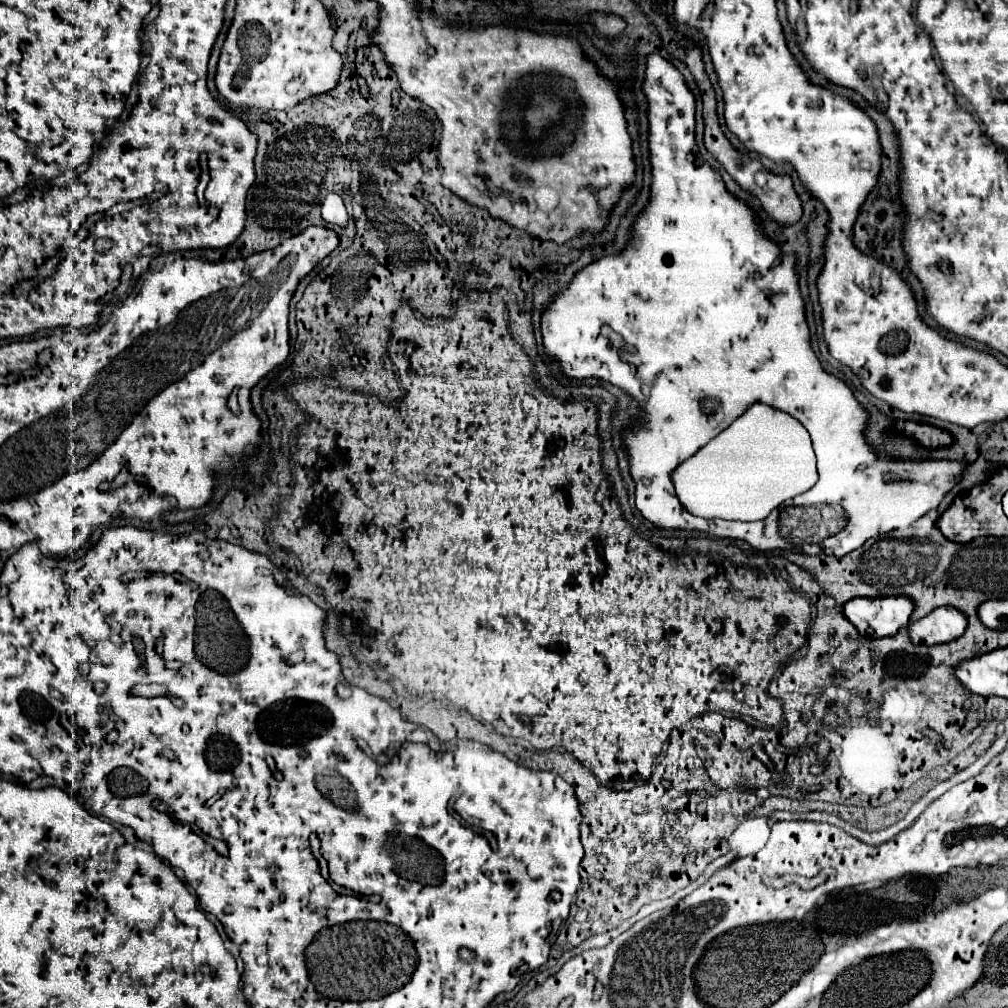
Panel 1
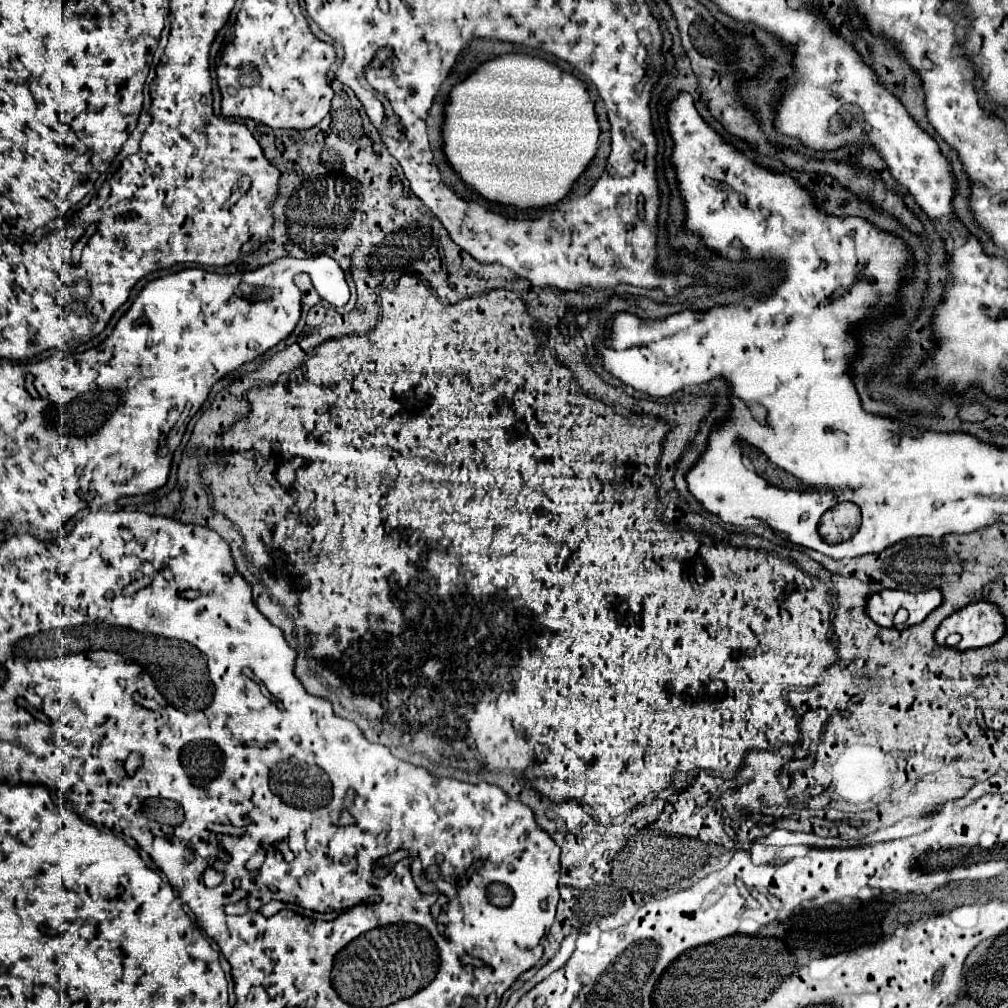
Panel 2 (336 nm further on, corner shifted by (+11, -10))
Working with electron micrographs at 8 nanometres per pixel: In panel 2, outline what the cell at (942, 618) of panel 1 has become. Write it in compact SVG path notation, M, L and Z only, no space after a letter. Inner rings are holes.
M980 601L980 603L966 605L964 609L952 613L950 617L946 617L940 623L940 627L936 631L938 645L944 645L944 641L950 633L962 635L958 649L966 651L966 649L986 647L986 645L992 645L998 639L1002 639L1006 633L1006 623L1004 623L1004 617L1002 617L1002 611L998 609L998 605Z

